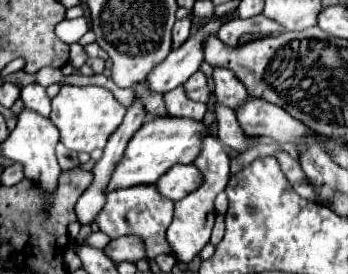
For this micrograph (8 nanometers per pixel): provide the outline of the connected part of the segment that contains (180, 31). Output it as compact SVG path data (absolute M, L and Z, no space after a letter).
M185 16L181 20L175 22L175 28L173 28L173 48L181 46L181 42L185 42L191 34L191 20L193 16Z

